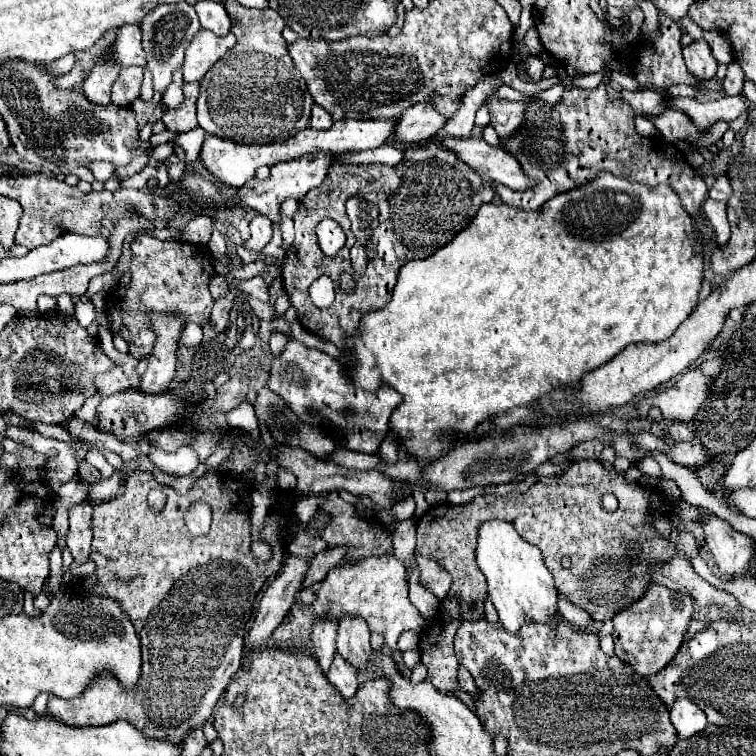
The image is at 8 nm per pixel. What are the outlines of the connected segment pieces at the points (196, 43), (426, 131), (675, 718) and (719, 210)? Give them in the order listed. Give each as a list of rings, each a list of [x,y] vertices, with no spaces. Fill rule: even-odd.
[[[201,29],[185,53],[183,63],[183,79],[185,81],[201,81],[203,75],[231,49],[235,47],[237,39],[233,33],[227,33],[225,37],[213,35],[213,31]]]
[[[429,103],[413,105],[403,113],[403,117],[399,117],[393,137],[401,135],[399,139],[405,139],[405,143],[427,141],[429,137],[439,135],[437,131],[441,131],[445,123],[447,123],[447,117],[435,111]]]
[[[687,697],[675,699],[675,703],[671,705],[671,723],[673,723],[679,739],[687,739],[707,727],[703,709],[699,709],[699,705],[691,703],[691,699],[687,699]]]
[[[707,199],[703,205],[703,211],[707,215],[707,219],[711,221],[711,225],[715,227],[717,233],[717,245],[727,245],[729,243],[729,235],[727,235],[727,217],[725,217],[725,201],[715,201],[715,199]]]

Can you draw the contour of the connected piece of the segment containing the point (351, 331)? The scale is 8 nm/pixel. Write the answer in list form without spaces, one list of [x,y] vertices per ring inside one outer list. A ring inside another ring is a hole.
[[[433,137],[427,145],[405,151],[405,157],[399,165],[347,165],[347,163],[335,163],[331,167],[329,177],[321,187],[311,189],[305,199],[299,201],[299,209],[293,215],[295,221],[295,241],[287,249],[287,259],[283,261],[281,275],[283,275],[283,287],[291,301],[291,305],[297,309],[297,319],[309,333],[323,337],[343,349],[347,341],[355,335],[361,317],[367,311],[381,309],[389,303],[391,291],[397,281],[399,267],[403,267],[411,259],[425,259],[433,255],[437,249],[447,245],[461,229],[465,229],[471,219],[475,217],[477,209],[483,203],[491,203],[493,189],[483,183],[483,179],[461,159],[451,153],[443,151],[439,143],[439,137]],[[361,195],[369,199],[369,203],[379,205],[379,227],[373,233],[373,239],[367,243],[367,267],[365,273],[355,277],[357,289],[353,295],[345,295],[339,289],[339,273],[347,271],[347,257],[349,249],[355,243],[355,235],[349,229],[349,219],[345,213],[345,199]],[[331,217],[339,225],[343,225],[343,231],[347,235],[347,243],[343,251],[339,251],[335,257],[329,257],[319,249],[315,227],[321,219]],[[321,275],[329,275],[335,283],[335,301],[327,309],[317,309],[309,299],[309,287],[315,279]]]

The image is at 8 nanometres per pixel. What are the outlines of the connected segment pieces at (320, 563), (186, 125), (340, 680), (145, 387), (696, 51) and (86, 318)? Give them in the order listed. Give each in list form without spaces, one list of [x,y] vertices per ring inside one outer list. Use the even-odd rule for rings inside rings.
[[[333,547],[333,549],[327,549],[327,551],[321,551],[313,557],[313,563],[307,571],[307,577],[303,581],[303,585],[315,585],[315,583],[321,583],[325,579],[325,575],[335,569],[337,565],[345,563],[347,559],[347,547]]]
[[[185,83],[183,85],[185,101],[179,109],[171,109],[163,113],[163,123],[169,131],[175,133],[185,133],[197,127],[195,111],[197,111],[197,95],[199,95],[199,83]]]
[[[339,655],[333,657],[333,663],[329,667],[329,673],[327,673],[327,679],[331,685],[337,687],[337,691],[345,697],[345,699],[351,699],[357,691],[357,669],[347,663],[345,659],[341,659]]]
[[[149,313],[149,321],[155,333],[155,345],[149,355],[147,371],[141,377],[141,391],[161,393],[167,391],[169,381],[175,377],[177,347],[185,329],[185,321],[179,315],[165,313]]]
[[[699,39],[699,41],[693,41],[691,45],[683,47],[683,57],[685,57],[687,69],[695,77],[699,77],[699,79],[711,79],[711,77],[715,77],[719,63],[713,57],[711,47],[707,45],[707,41]]]
[[[91,301],[88,302],[90,303],[79,303],[79,305],[75,305],[75,319],[79,321],[81,327],[87,327],[87,325],[91,325],[91,323],[95,323],[99,319],[97,317],[99,311],[93,307]]]

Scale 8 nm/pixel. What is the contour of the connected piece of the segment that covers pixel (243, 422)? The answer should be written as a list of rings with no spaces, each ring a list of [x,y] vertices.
[[[241,403],[239,407],[235,407],[233,411],[229,411],[227,417],[227,423],[231,427],[241,427],[245,431],[251,433],[251,439],[253,441],[261,441],[261,435],[259,435],[259,427],[257,427],[257,417],[255,417],[255,411],[253,411],[253,405],[251,403]]]

